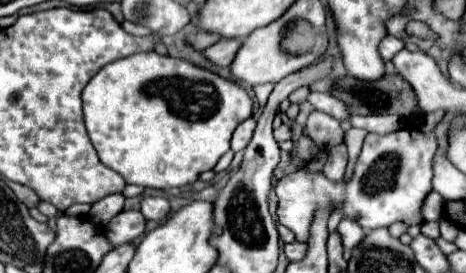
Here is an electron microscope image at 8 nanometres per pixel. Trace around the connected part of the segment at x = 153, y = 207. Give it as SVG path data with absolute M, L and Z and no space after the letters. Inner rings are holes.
M146 196L142 198L142 204L140 204L140 212L146 216L146 220L164 220L170 212L170 204L166 198L162 196Z

